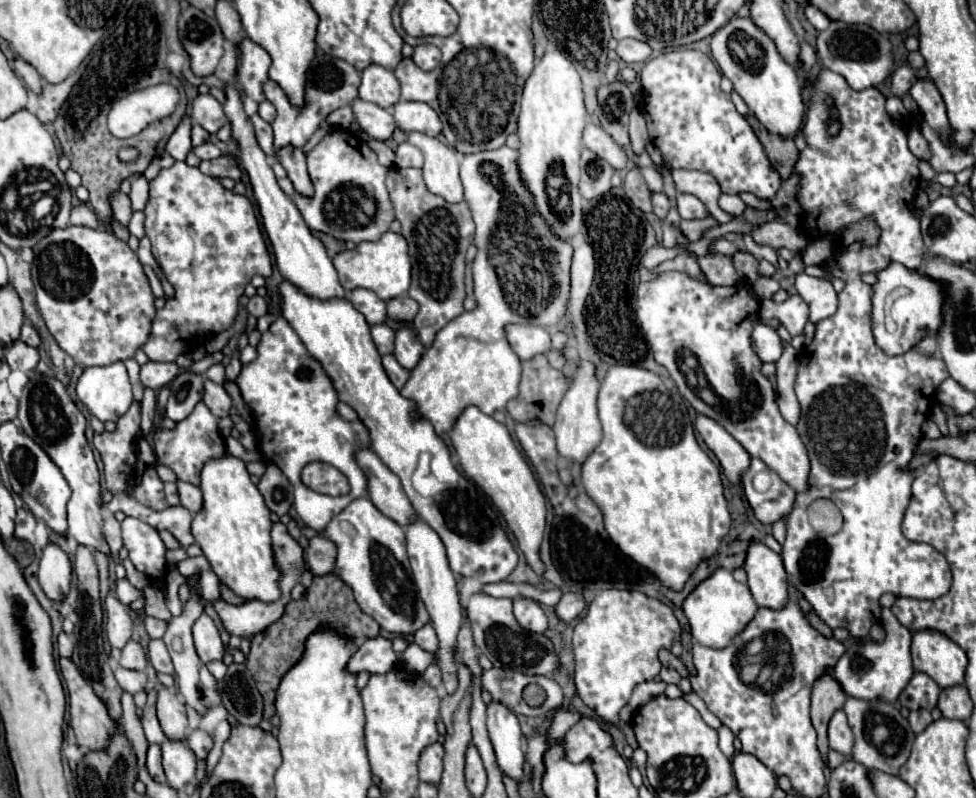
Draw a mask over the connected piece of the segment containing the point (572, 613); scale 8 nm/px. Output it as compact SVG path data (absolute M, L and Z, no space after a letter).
M564 593L560 603L556 605L556 613L562 621L570 623L572 619L576 619L582 611L586 609L586 601L582 597L582 593Z

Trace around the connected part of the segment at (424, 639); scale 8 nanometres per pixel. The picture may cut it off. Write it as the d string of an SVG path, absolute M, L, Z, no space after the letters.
M426 623L426 627L420 627L420 629L414 633L414 641L416 641L422 649L426 649L426 651L430 651L430 653L436 653L436 651L438 651L438 637L436 637L436 631L434 631L434 627L432 627L430 623Z

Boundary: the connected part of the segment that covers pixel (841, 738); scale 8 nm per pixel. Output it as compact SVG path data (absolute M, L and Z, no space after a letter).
M840 709L834 713L828 725L828 741L830 747L842 755L850 755L854 747L854 733L850 731L850 725L846 721L846 713Z

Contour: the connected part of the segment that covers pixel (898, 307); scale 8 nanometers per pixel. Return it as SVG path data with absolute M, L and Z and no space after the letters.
M890 263L884 271L876 273L878 283L872 287L872 319L874 319L874 337L882 351L888 355L900 355L912 349L912 343L918 343L922 335L936 333L942 323L942 283L928 279L918 271L908 271L900 263Z

